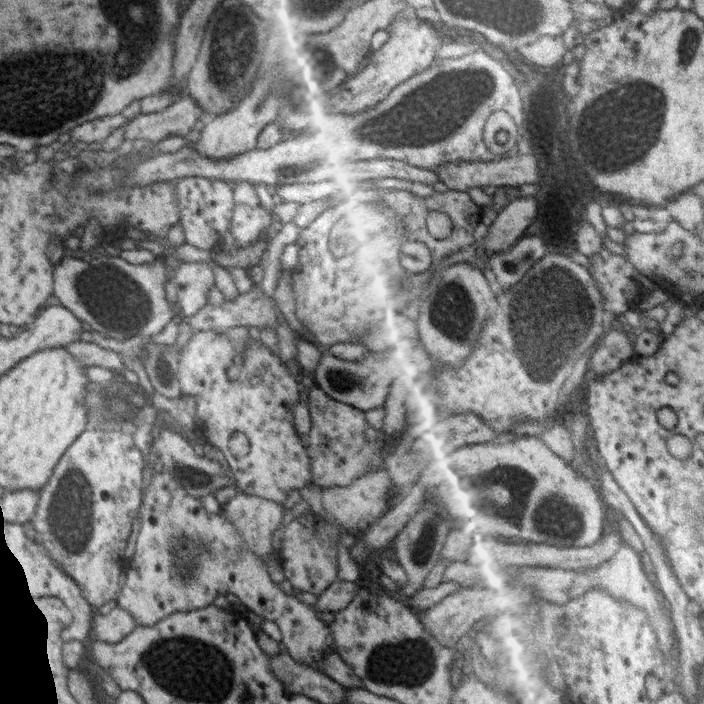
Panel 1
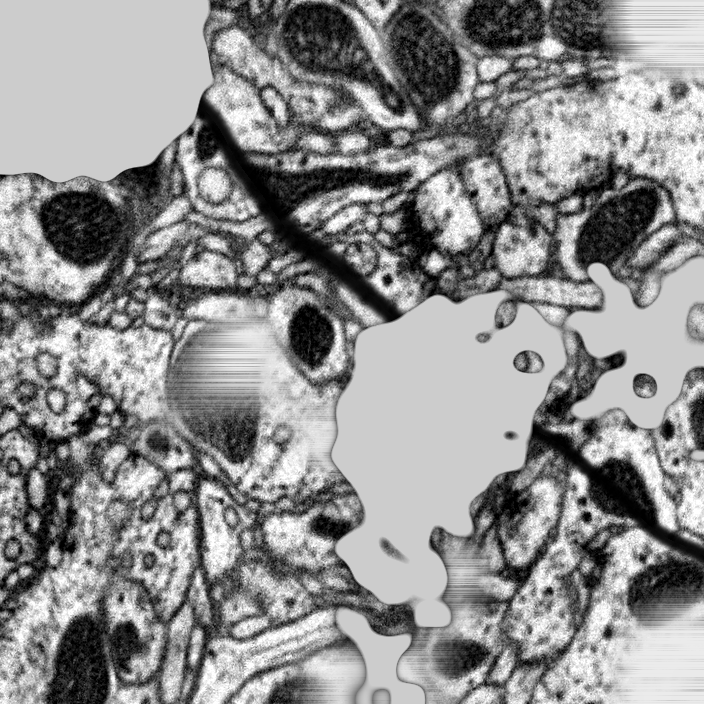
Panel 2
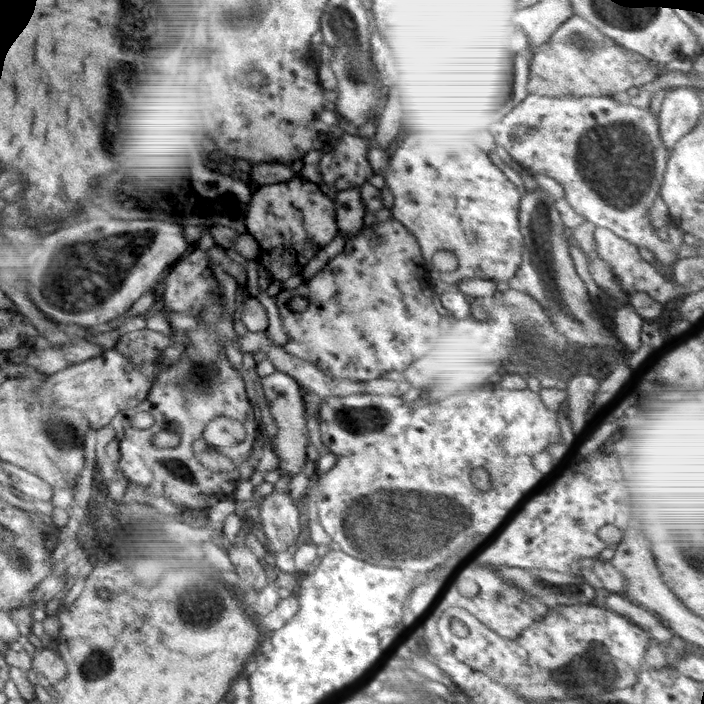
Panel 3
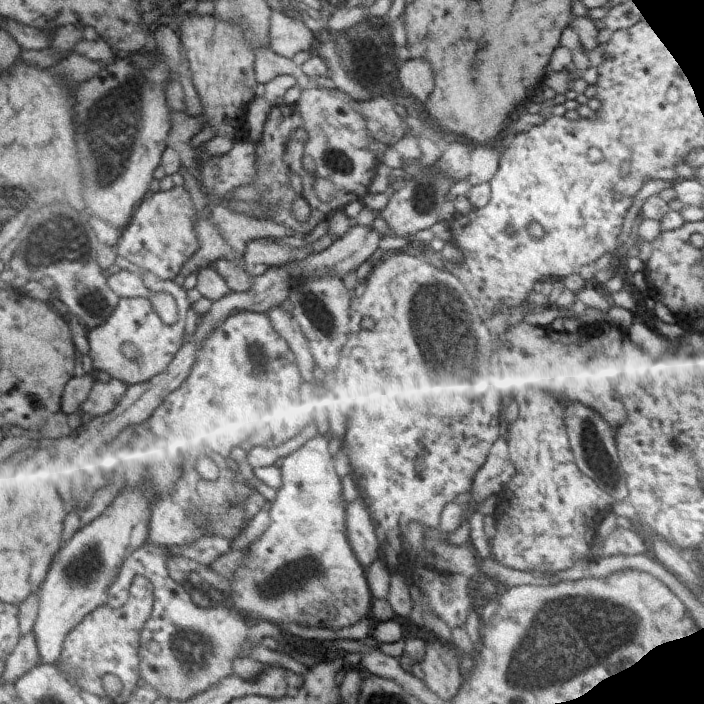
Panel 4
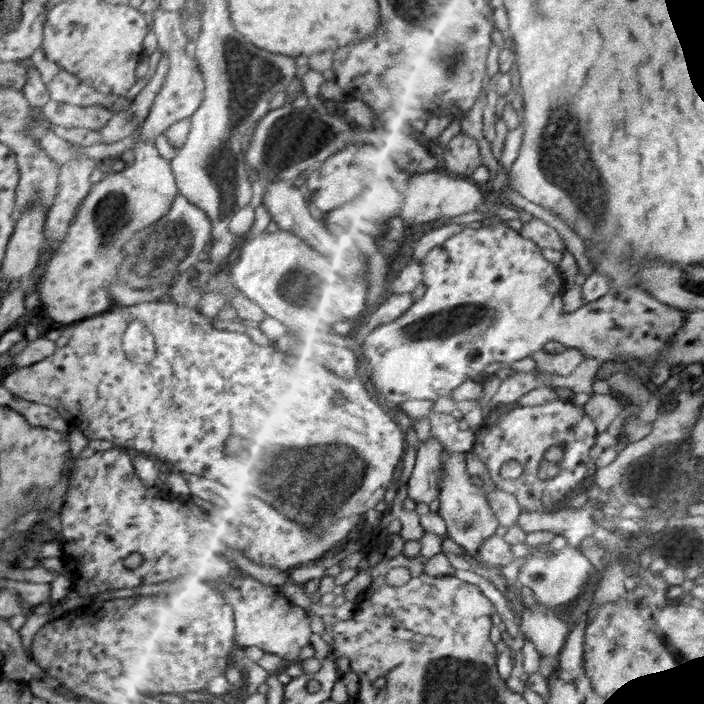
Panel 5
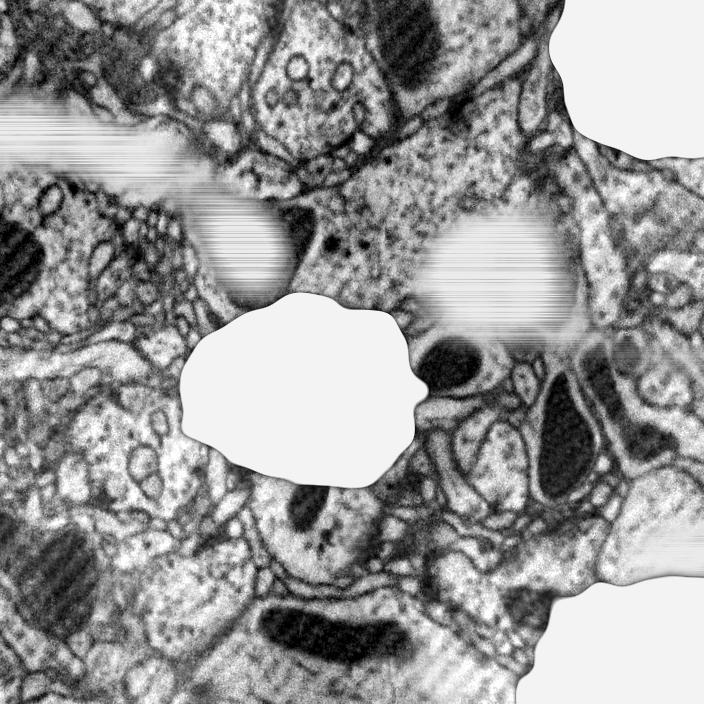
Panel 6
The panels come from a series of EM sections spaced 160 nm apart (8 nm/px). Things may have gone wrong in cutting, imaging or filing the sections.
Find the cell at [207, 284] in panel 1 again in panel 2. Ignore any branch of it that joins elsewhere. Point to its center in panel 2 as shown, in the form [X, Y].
[521, 249]

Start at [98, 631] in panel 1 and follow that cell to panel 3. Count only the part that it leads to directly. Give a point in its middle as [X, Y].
[681, 107]

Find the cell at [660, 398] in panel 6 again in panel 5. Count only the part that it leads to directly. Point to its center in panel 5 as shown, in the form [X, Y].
[181, 94]

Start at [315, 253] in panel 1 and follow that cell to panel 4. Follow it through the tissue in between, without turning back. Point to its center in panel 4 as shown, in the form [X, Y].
[242, 394]

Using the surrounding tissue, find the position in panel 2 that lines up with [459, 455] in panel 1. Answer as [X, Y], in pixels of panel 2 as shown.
[340, 493]

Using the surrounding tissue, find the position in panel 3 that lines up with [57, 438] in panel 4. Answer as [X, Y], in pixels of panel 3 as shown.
[354, 123]

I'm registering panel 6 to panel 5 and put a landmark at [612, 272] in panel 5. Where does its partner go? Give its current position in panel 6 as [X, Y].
[272, 623]

